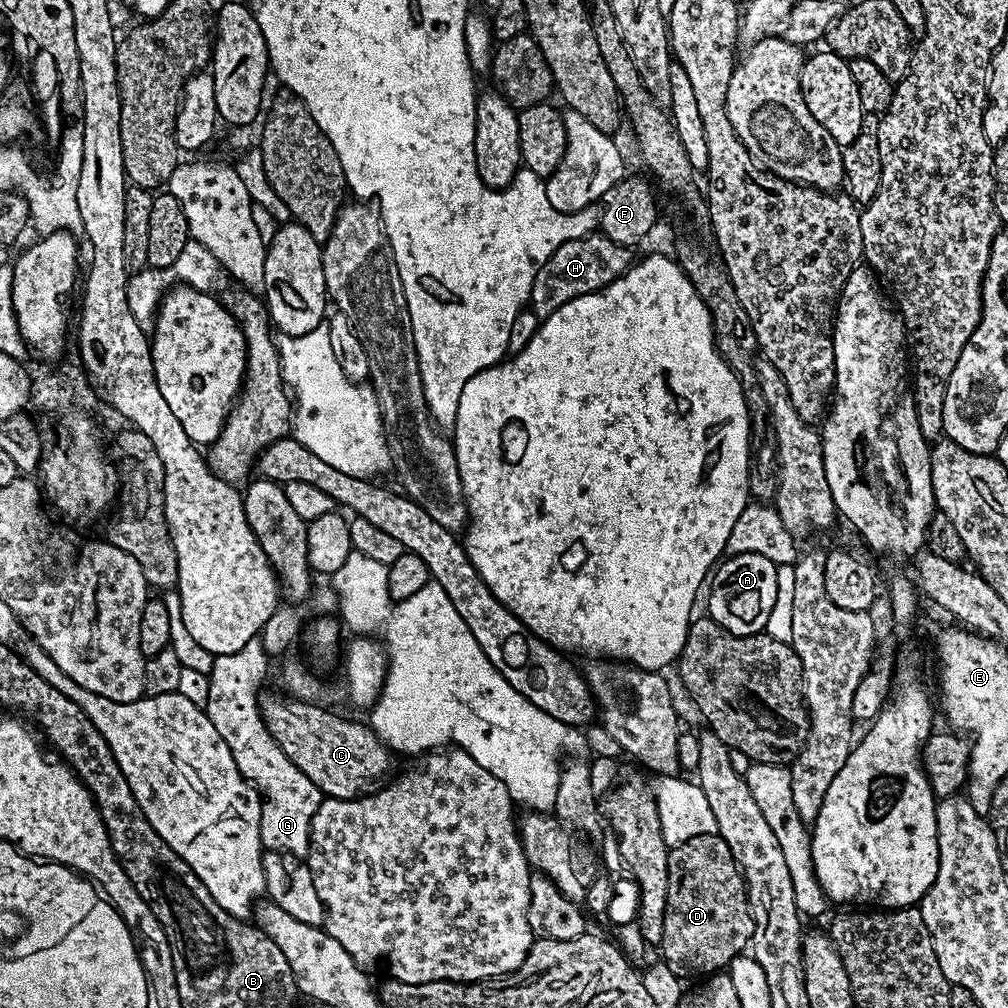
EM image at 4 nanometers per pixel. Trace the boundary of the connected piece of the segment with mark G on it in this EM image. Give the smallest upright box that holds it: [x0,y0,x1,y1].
[202,638,326,857]

